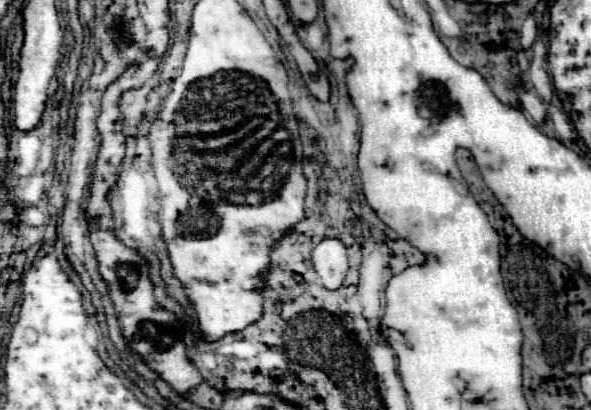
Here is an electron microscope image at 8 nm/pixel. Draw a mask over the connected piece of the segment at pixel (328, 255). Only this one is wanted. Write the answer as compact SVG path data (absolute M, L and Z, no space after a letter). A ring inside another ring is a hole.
M336 238L322 240L312 252L312 264L322 286L328 290L338 290L348 272L348 258L344 244Z

